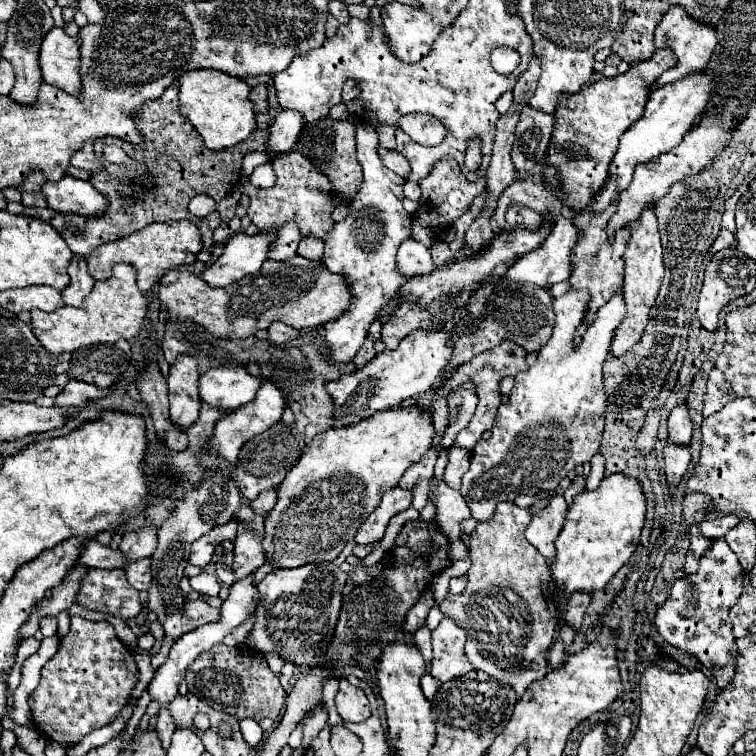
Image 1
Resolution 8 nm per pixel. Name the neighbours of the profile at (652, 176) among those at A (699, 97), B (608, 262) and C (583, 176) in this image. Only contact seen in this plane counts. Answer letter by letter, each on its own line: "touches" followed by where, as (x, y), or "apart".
A: touches (656, 156)
B: touches (607, 225)
C: apart

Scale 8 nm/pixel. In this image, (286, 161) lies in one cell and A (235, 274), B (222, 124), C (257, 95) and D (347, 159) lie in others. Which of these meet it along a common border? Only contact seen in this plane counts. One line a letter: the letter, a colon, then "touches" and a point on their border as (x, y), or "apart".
A: touches (268, 230)
B: apart
C: apart
D: touches (317, 168)

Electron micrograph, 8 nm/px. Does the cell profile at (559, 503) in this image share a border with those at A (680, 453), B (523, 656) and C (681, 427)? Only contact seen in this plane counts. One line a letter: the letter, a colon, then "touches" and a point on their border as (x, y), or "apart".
A: apart
B: touches (531, 543)
C: apart

